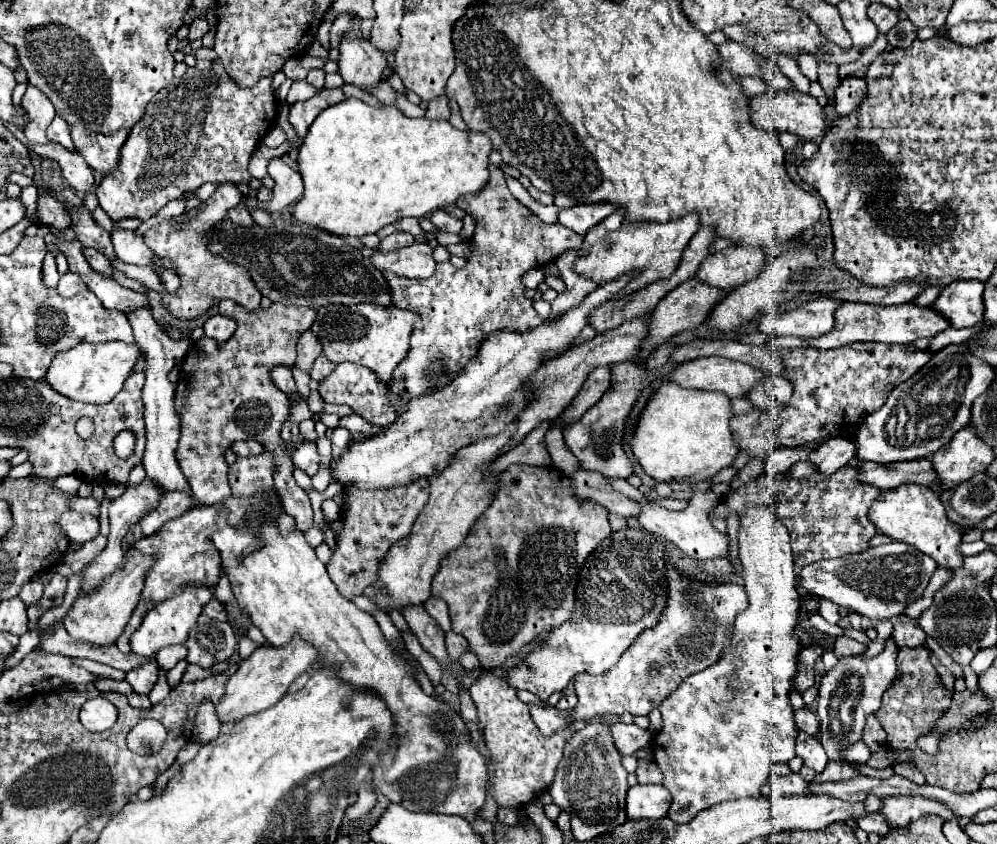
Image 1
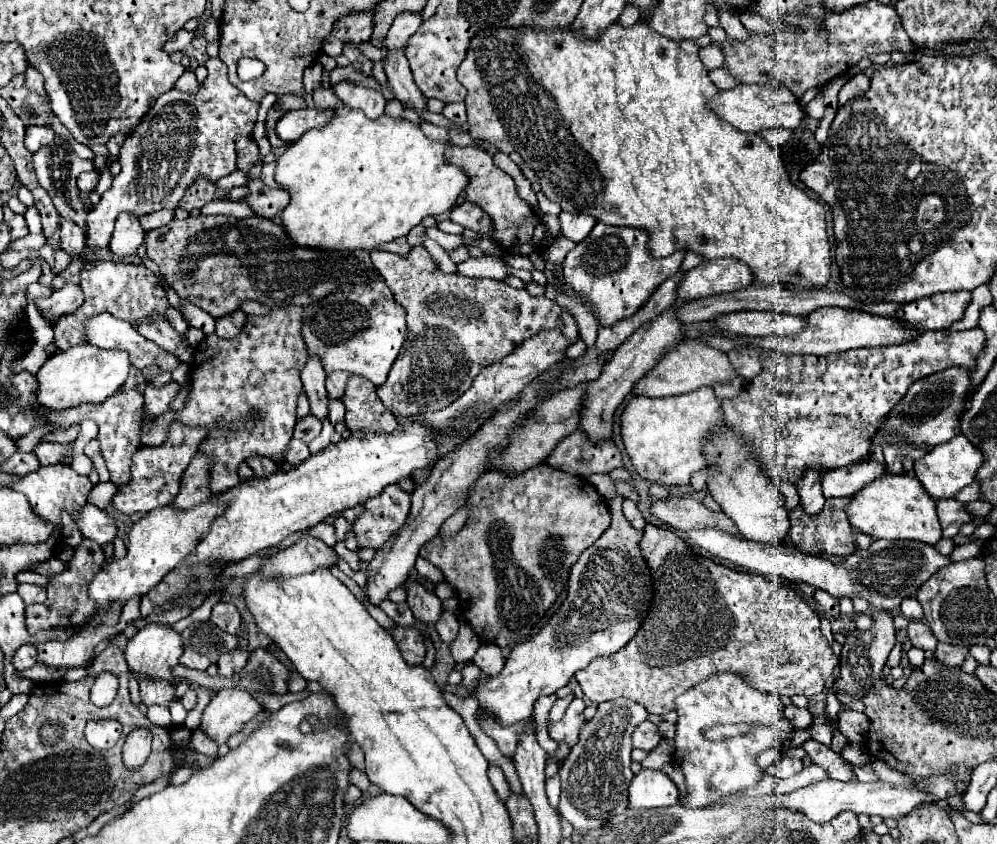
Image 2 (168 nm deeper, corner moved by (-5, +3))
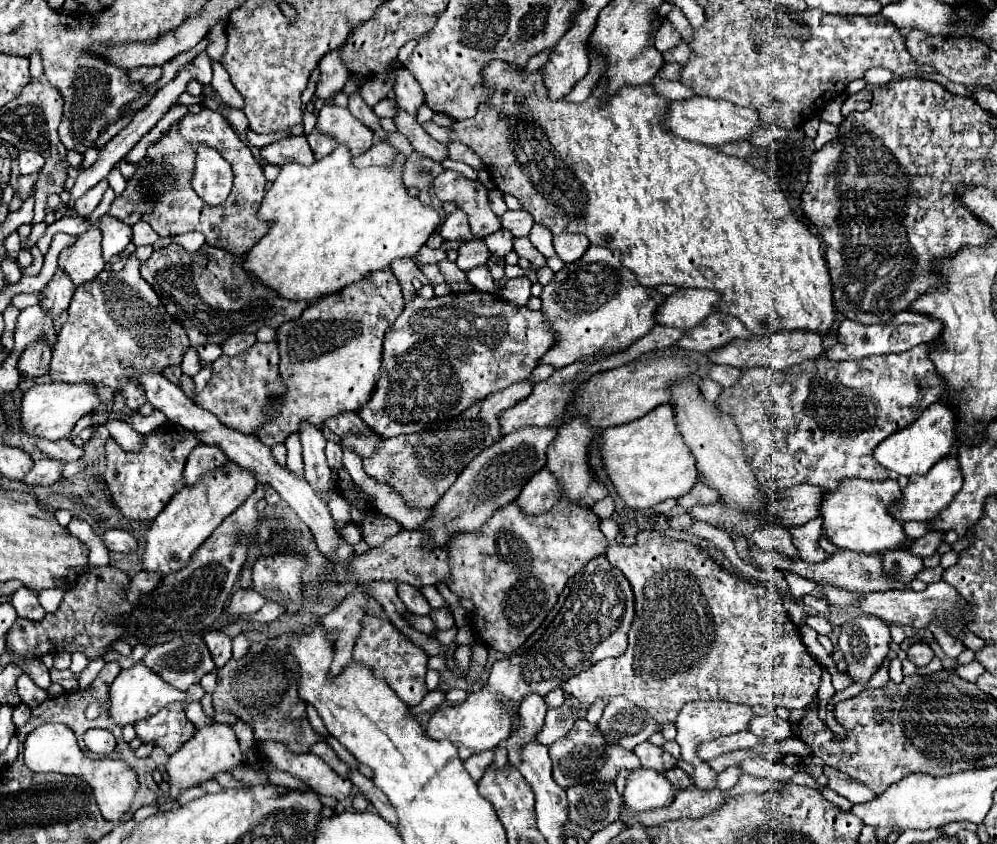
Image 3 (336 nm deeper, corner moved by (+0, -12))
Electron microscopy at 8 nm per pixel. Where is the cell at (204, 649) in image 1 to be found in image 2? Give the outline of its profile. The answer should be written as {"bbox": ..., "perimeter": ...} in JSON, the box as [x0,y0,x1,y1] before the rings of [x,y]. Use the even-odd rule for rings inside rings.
{"bbox":[180,622,238,670],"perimeter":[[[212,622],[190,624],[182,632],[182,640],[184,654],[180,656],[180,664],[196,670],[206,670],[210,664],[216,664],[222,654],[238,648],[238,638]]]}

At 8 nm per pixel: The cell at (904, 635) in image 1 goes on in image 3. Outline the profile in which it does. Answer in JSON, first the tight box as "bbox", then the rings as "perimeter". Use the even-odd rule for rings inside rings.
{"bbox":[907,643,933,667],"perimeter":[[[915,643],[907,651],[909,661],[913,661],[917,667],[925,667],[933,659],[933,649],[927,643]]]}

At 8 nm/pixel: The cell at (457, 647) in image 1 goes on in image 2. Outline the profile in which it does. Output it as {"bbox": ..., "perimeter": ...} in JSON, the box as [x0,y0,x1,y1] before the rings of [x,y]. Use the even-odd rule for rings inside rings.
{"bbox":[436,612,458,644],"perimeter":[[[442,612],[442,618],[436,622],[436,630],[446,644],[452,644],[458,638],[458,620],[450,612]]]}

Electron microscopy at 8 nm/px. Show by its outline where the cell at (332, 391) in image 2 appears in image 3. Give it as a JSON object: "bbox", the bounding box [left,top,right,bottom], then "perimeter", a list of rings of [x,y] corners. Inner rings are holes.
{"bbox":[325,413,365,435],"perimeter":[[[341,413],[339,417],[333,417],[325,423],[335,435],[349,435],[349,431],[353,431],[353,427],[365,427],[365,423],[357,417],[357,413]]]}

